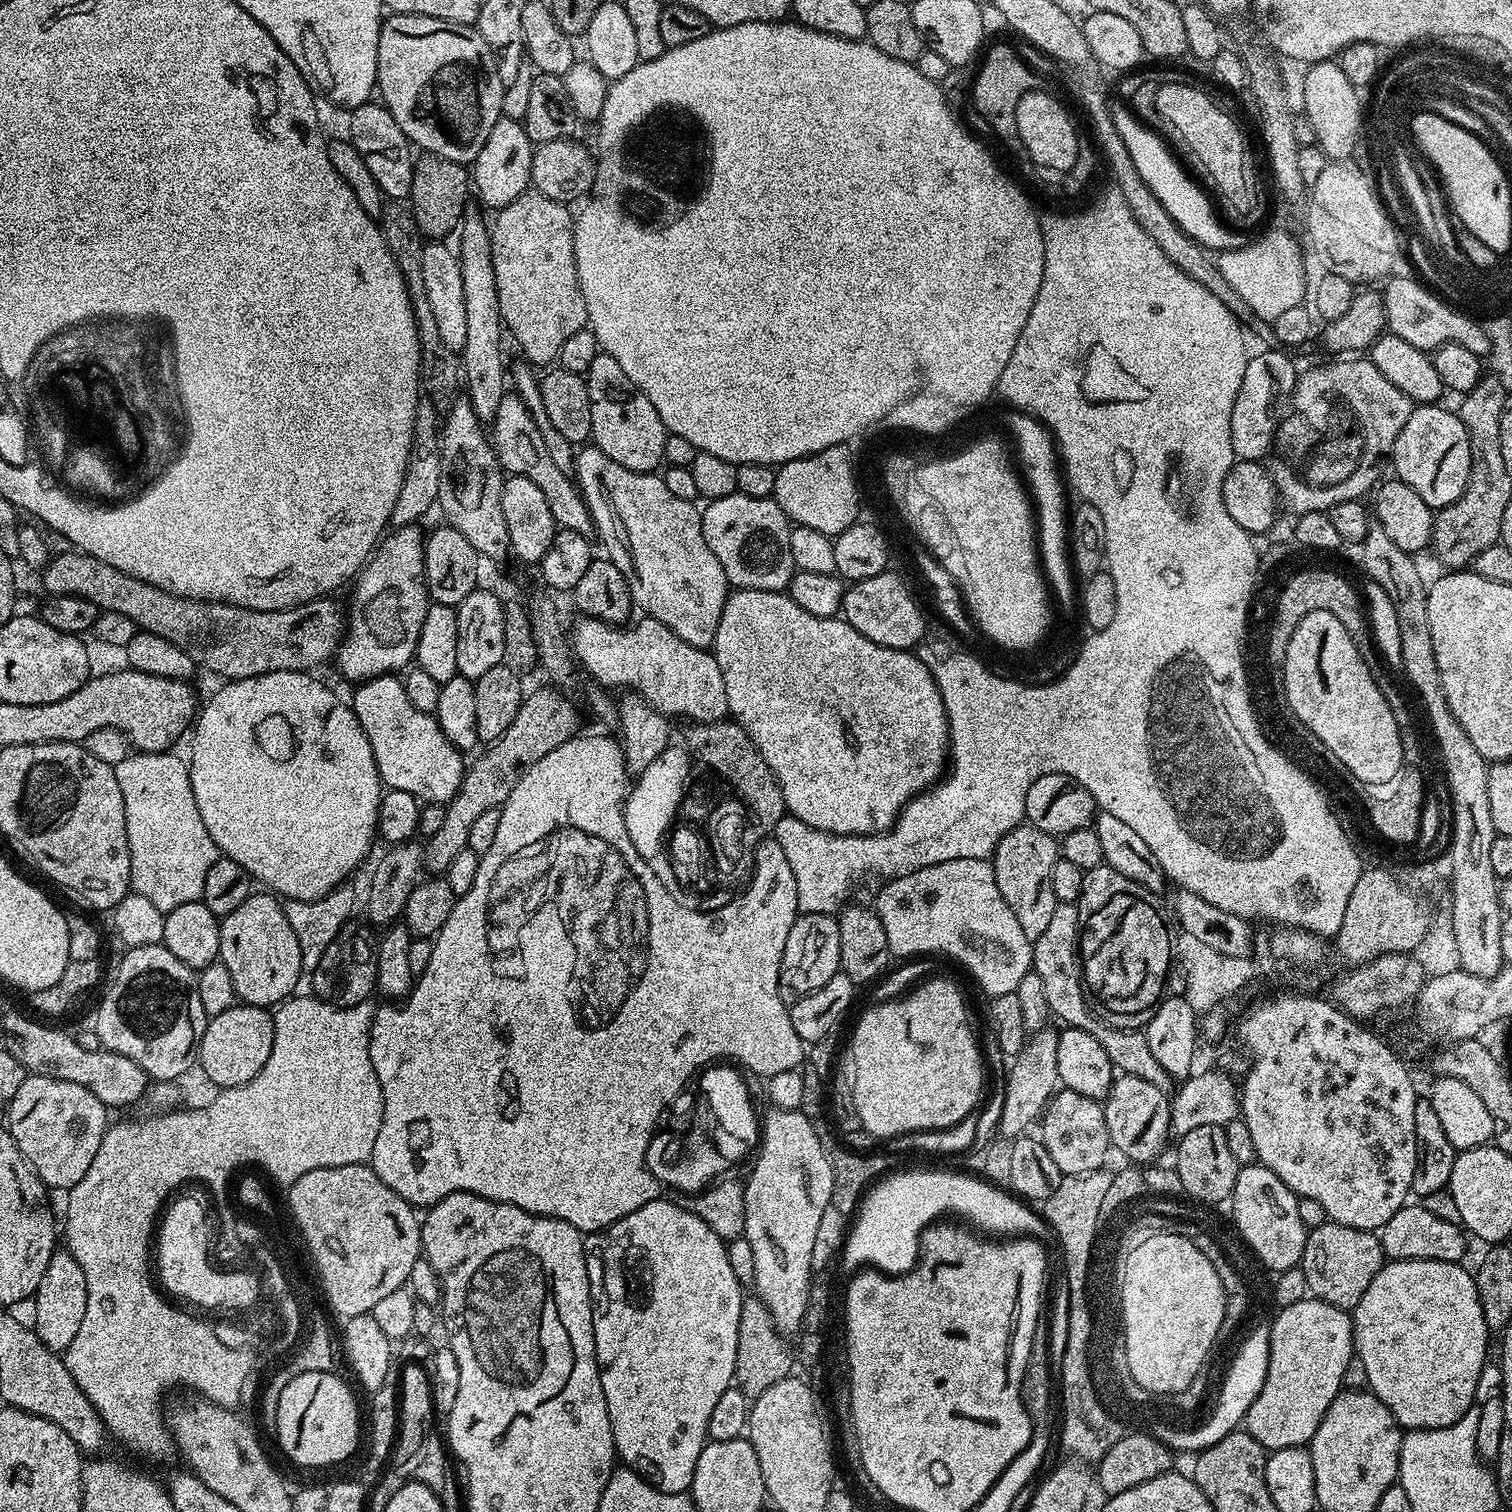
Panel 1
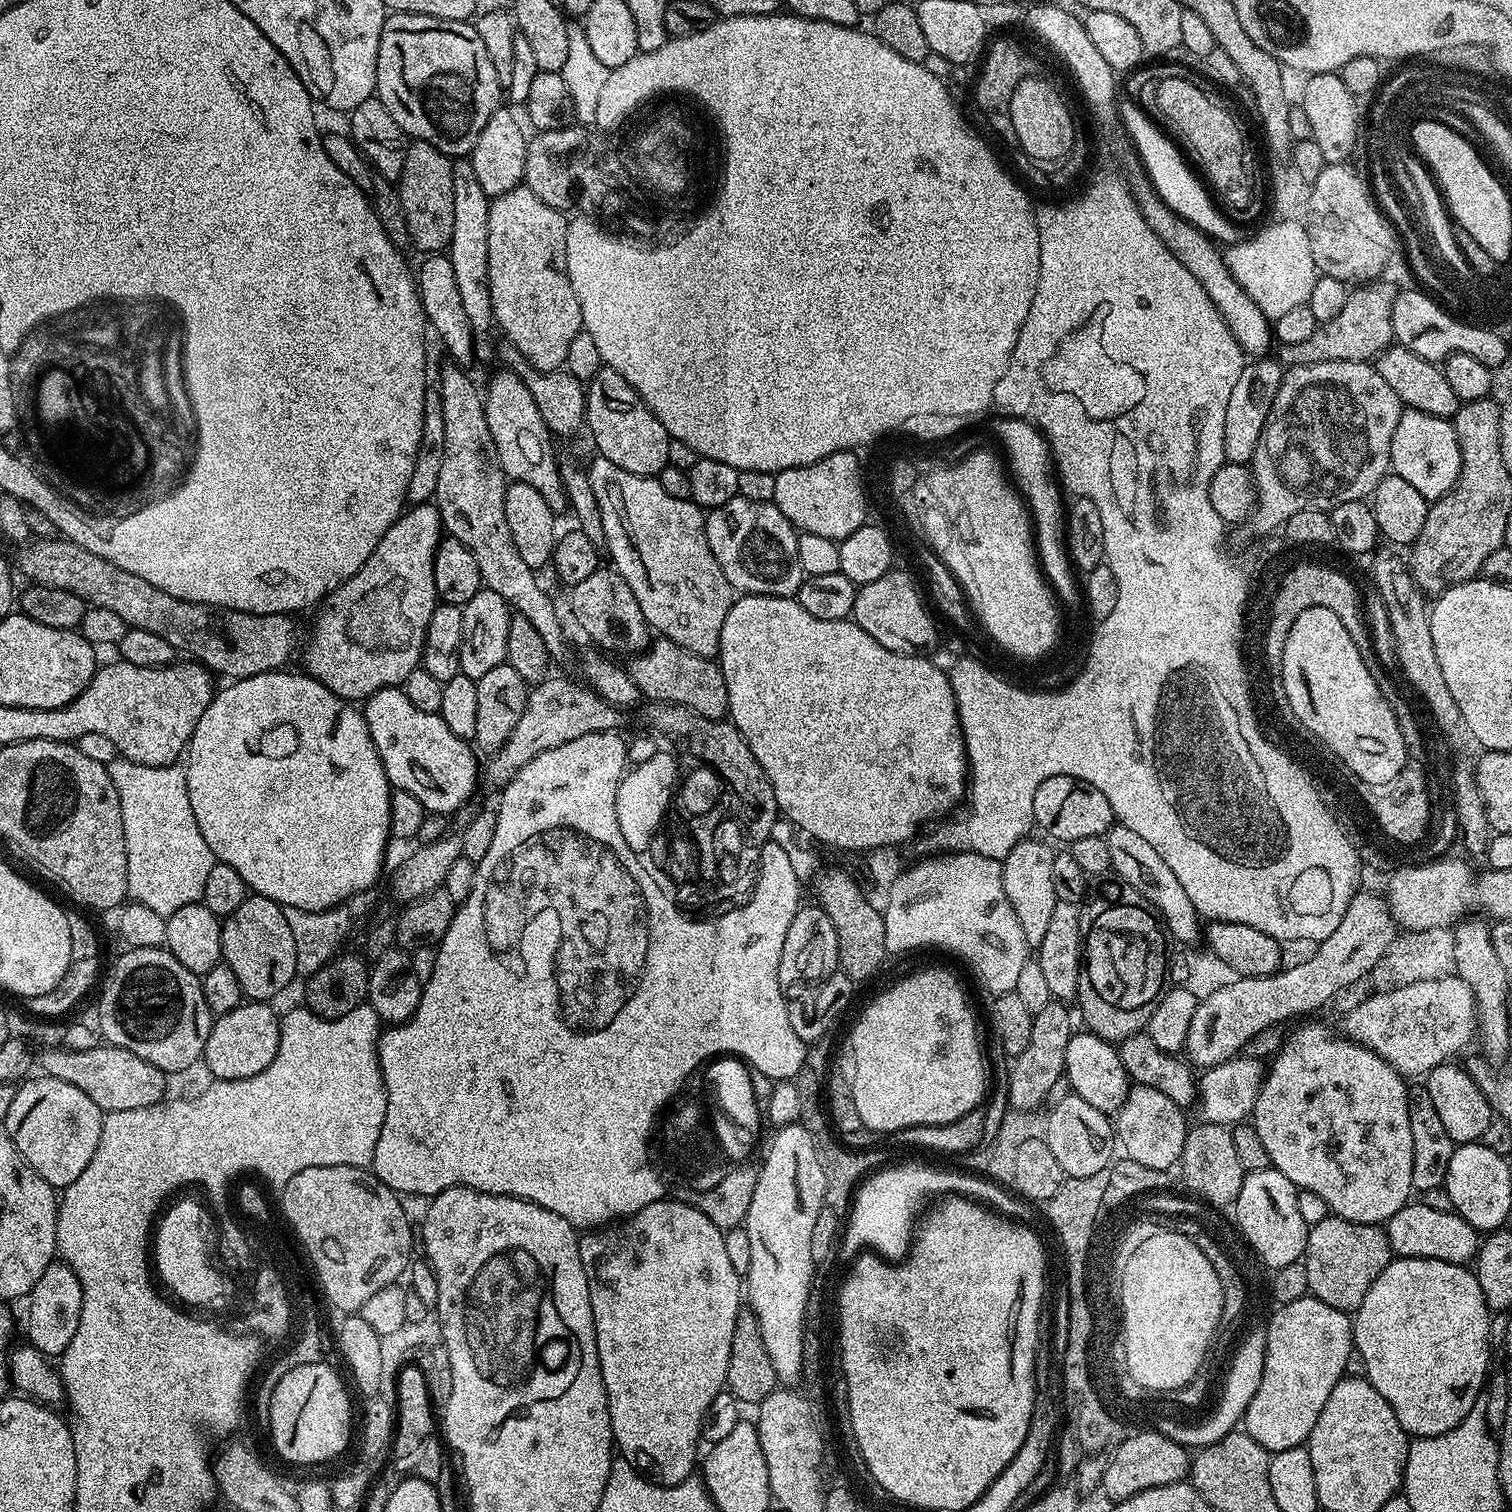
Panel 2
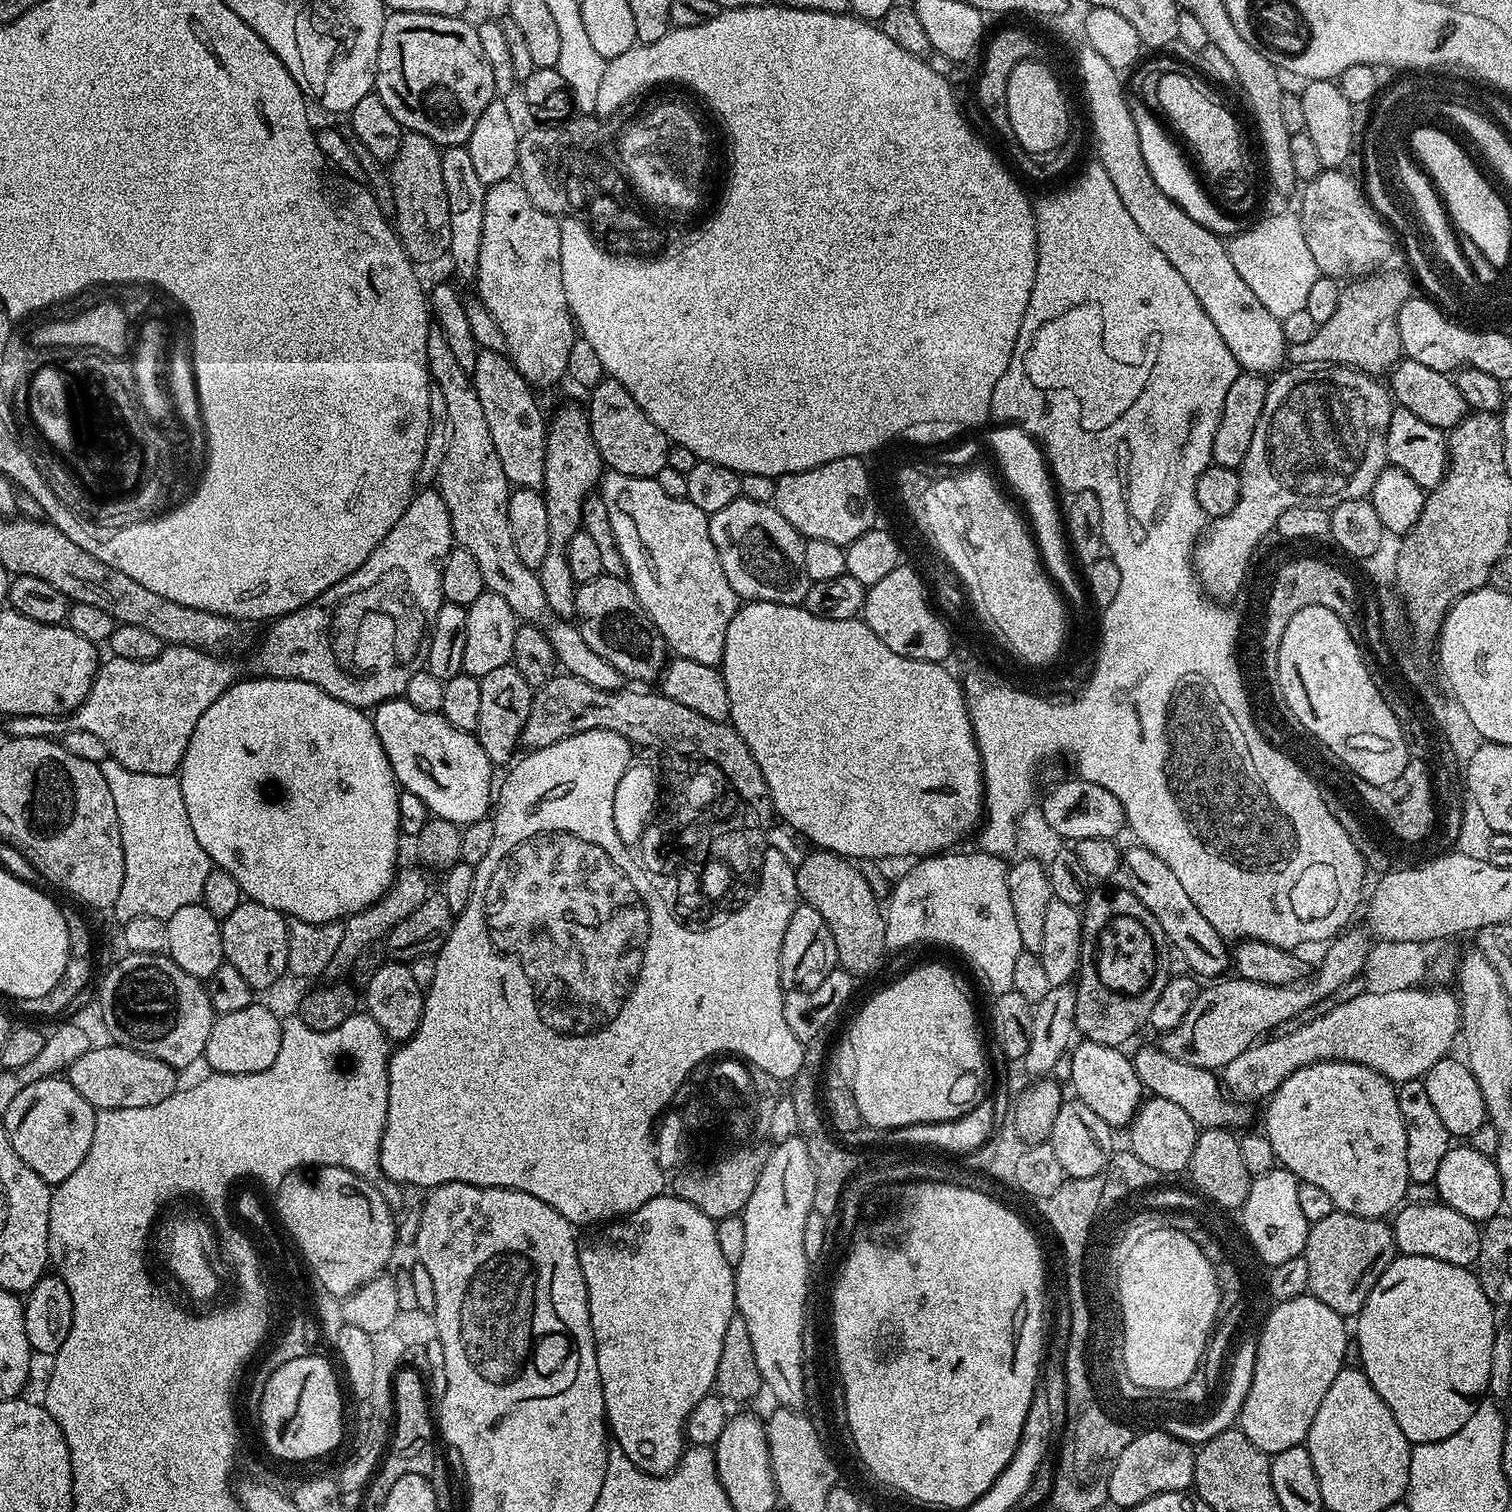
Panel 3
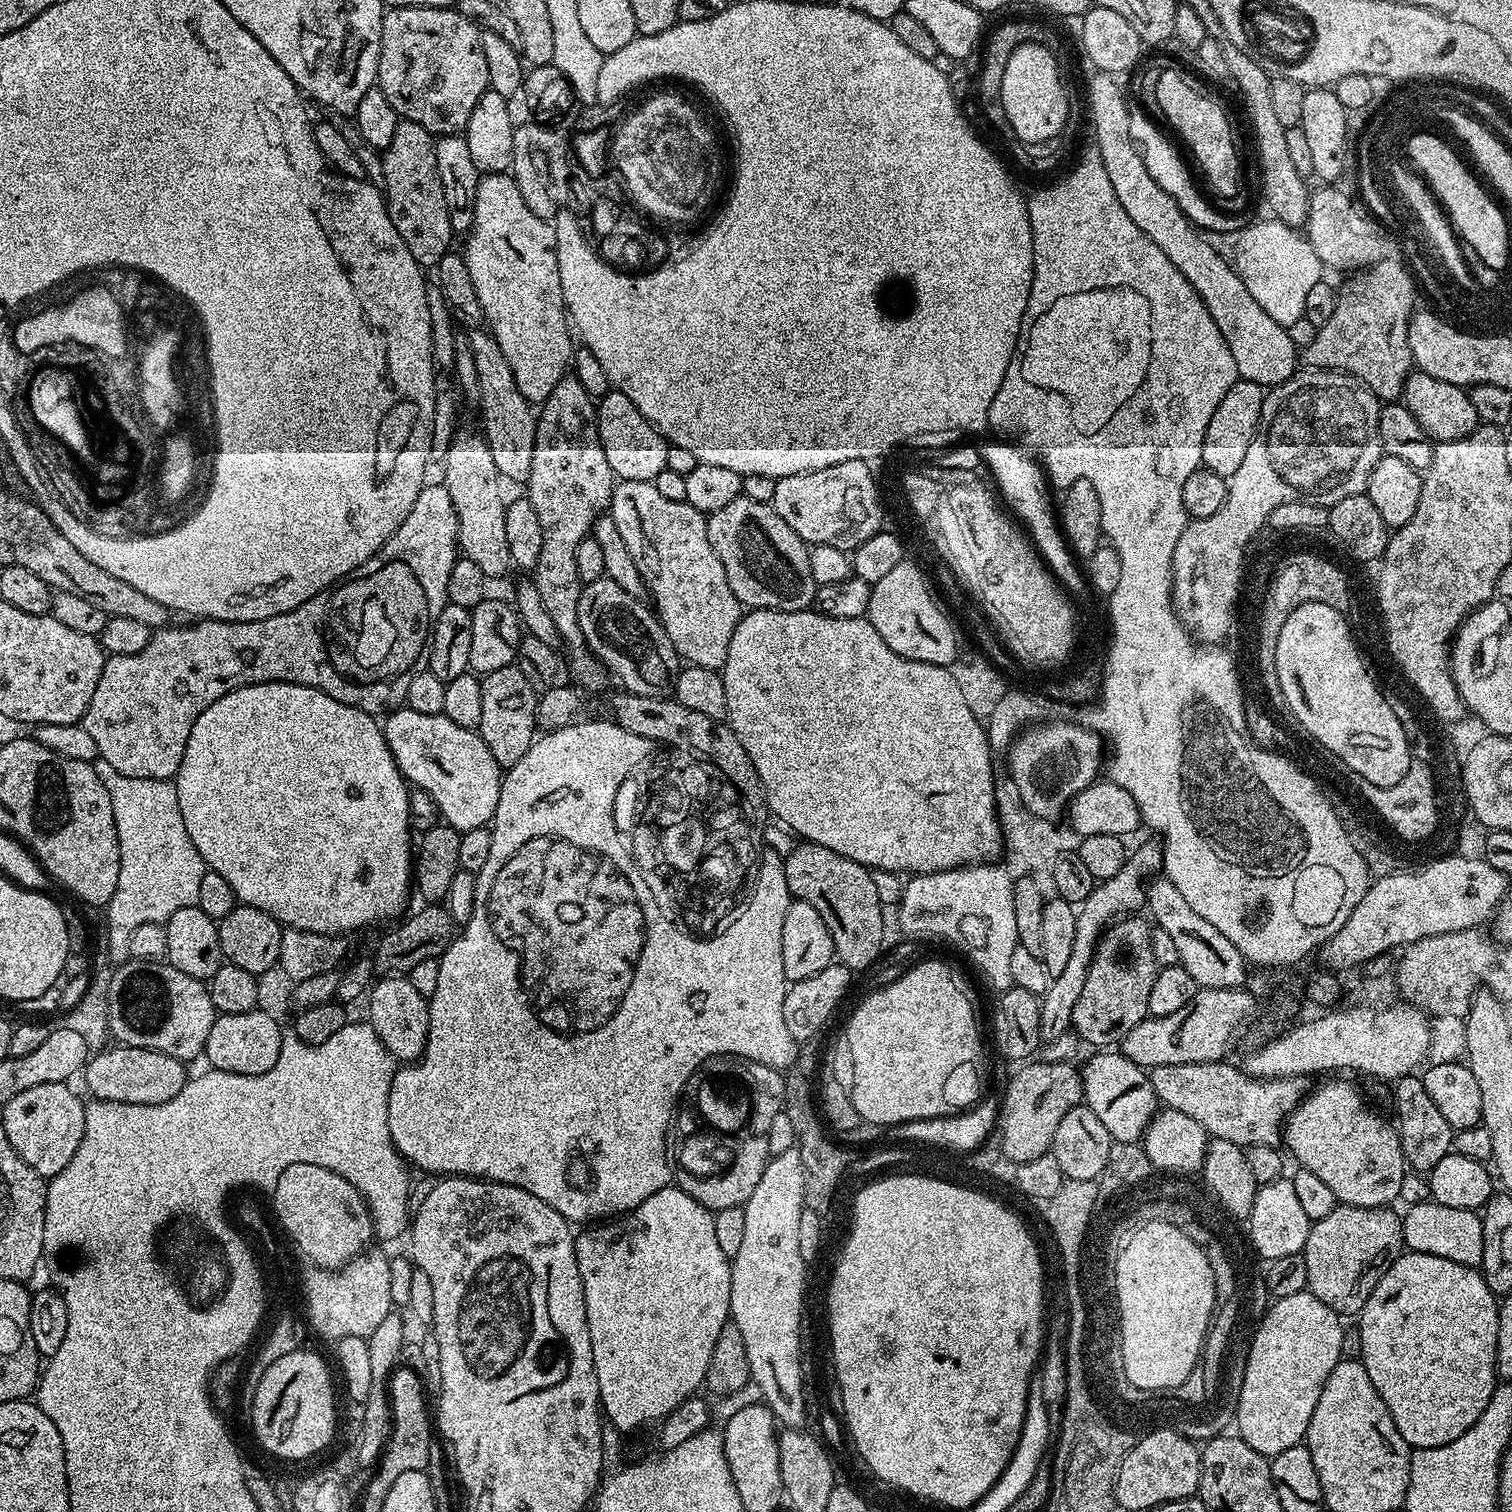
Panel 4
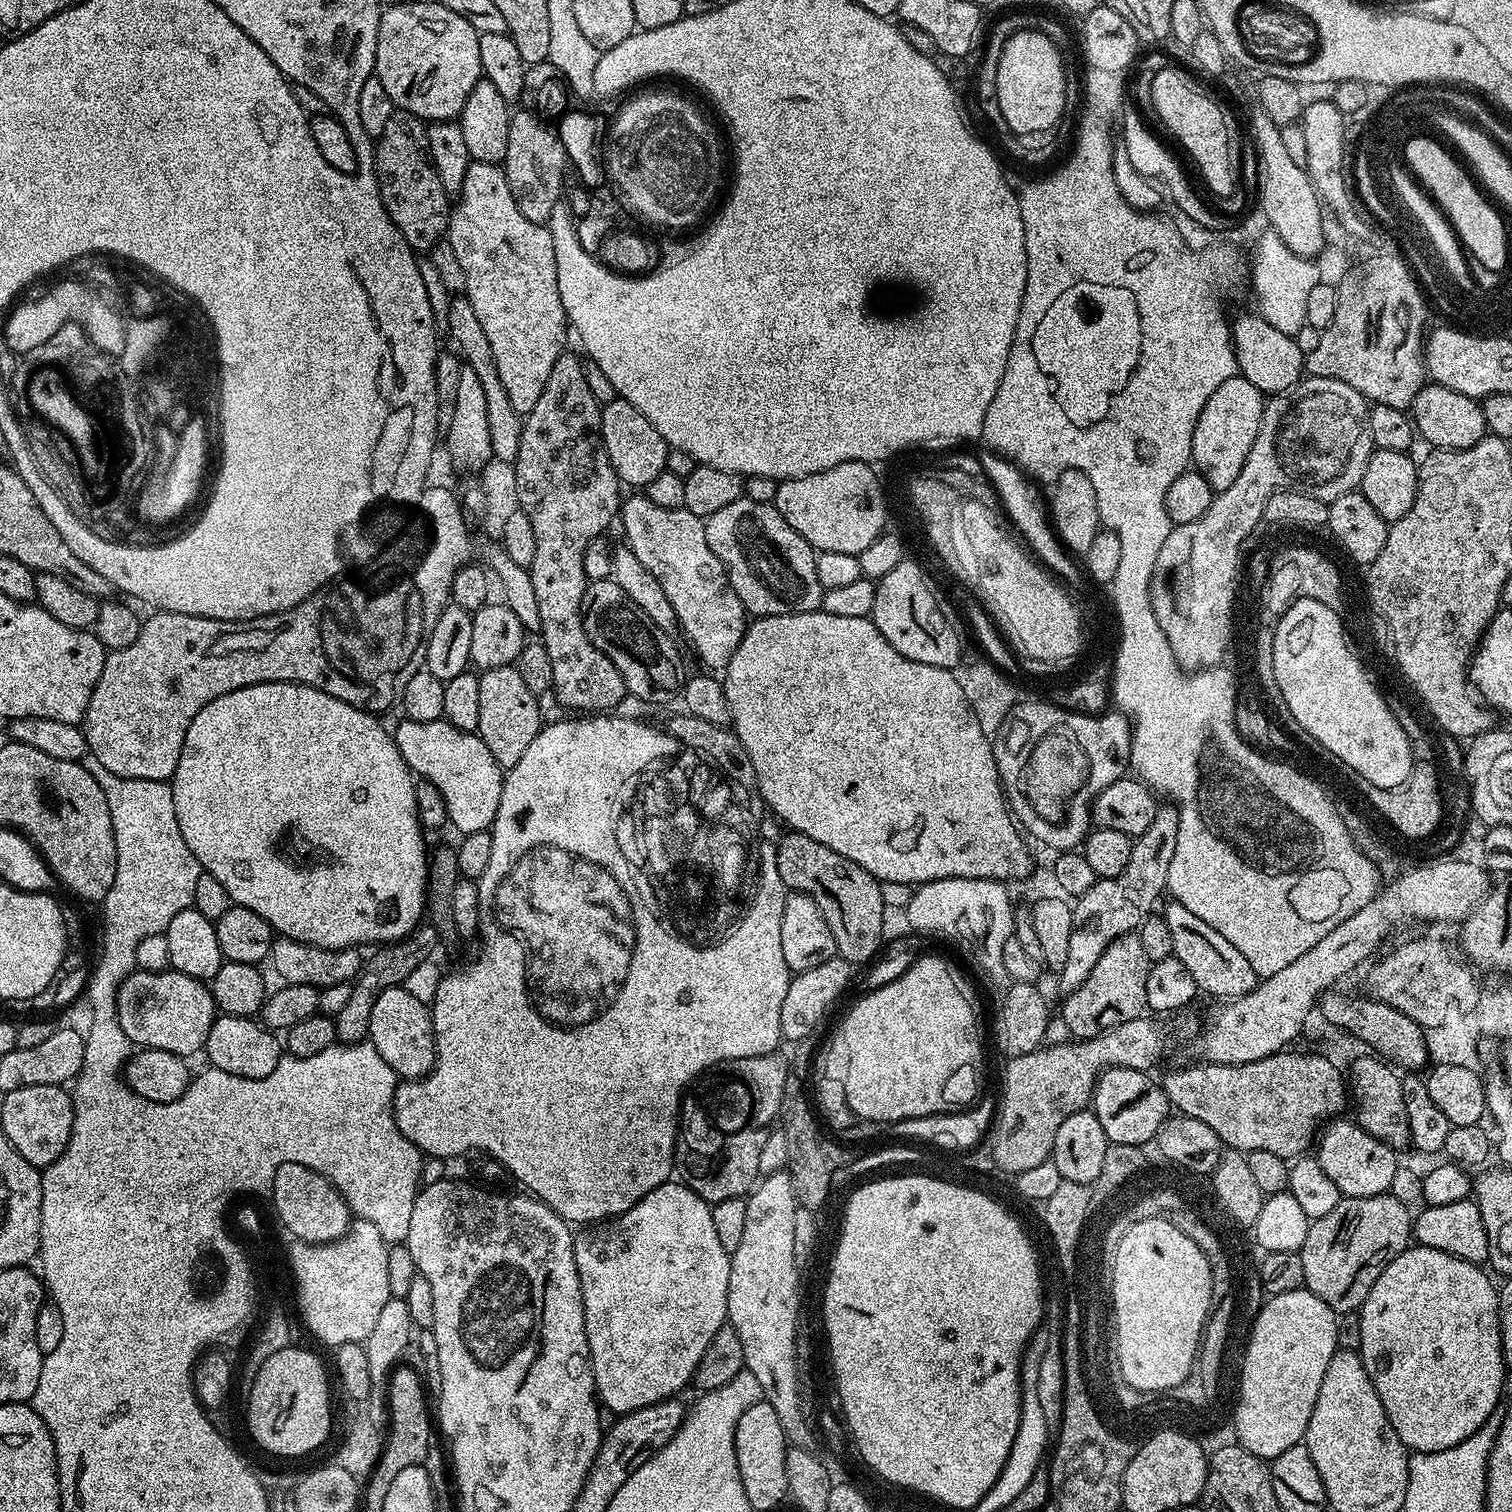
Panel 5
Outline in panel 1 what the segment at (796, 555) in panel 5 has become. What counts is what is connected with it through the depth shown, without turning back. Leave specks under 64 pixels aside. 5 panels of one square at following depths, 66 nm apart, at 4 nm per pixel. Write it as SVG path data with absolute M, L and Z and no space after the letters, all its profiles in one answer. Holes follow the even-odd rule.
M736 491L733 496L707 501L703 505L700 521L706 546L710 546L710 550L714 550L714 558L722 562L722 570L726 570L726 578L733 589L753 588L767 592L784 592L787 589L796 571L794 558L790 558L792 528L788 515L777 506L775 499L750 498Z

